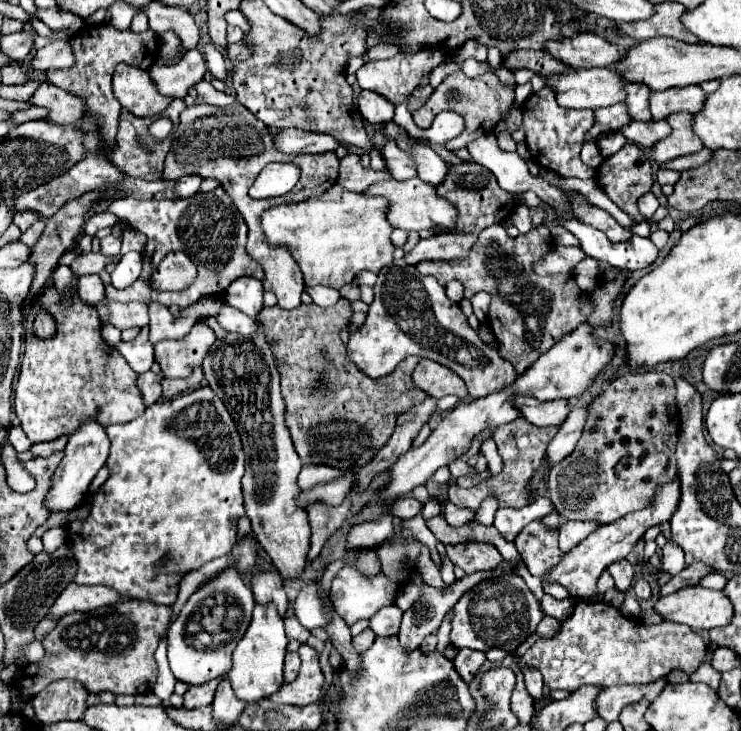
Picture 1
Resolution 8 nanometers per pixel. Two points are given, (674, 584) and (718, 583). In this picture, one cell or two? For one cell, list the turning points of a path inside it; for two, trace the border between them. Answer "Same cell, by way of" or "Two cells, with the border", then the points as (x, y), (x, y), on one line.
Two cells, with the border (699, 584), (700, 579), (704, 575), (710, 574), (711, 572), (715, 572)

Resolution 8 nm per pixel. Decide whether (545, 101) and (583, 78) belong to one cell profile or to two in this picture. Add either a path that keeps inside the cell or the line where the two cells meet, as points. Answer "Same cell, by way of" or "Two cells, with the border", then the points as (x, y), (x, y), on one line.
Two cells, with the border (546, 86), (551, 88), (551, 90), (555, 93), (556, 101), (562, 107), (573, 108), (573, 110), (593, 110)

